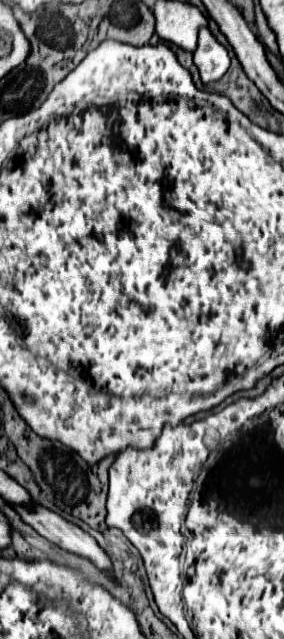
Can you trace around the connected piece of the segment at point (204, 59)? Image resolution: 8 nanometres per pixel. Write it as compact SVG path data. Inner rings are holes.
M204 26L198 30L198 46L194 50L194 64L204 84L220 80L230 66L230 56L226 48Z

